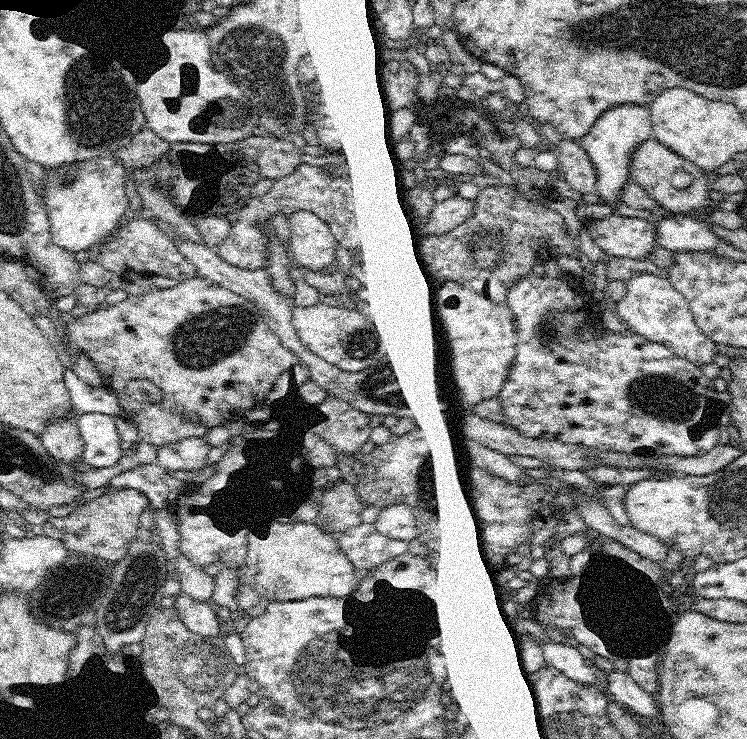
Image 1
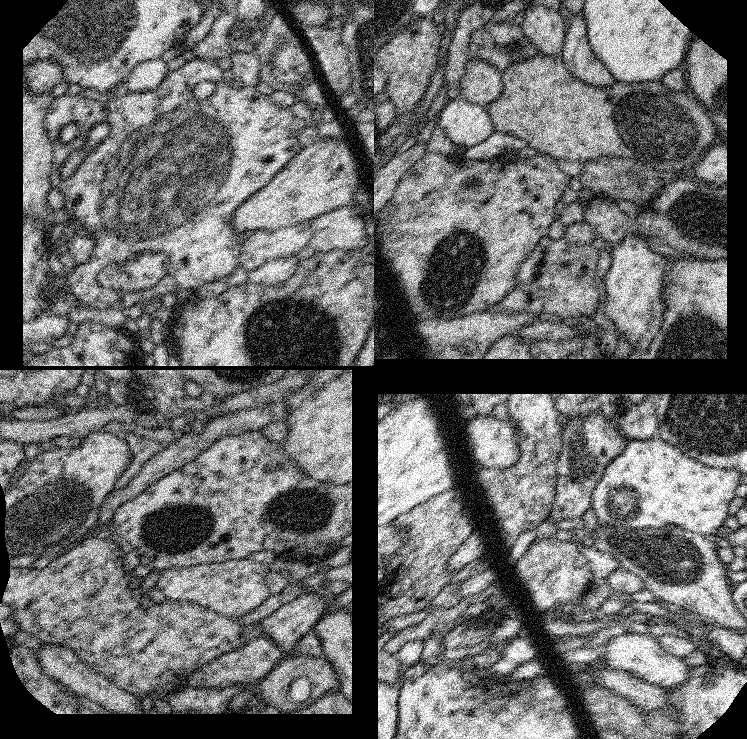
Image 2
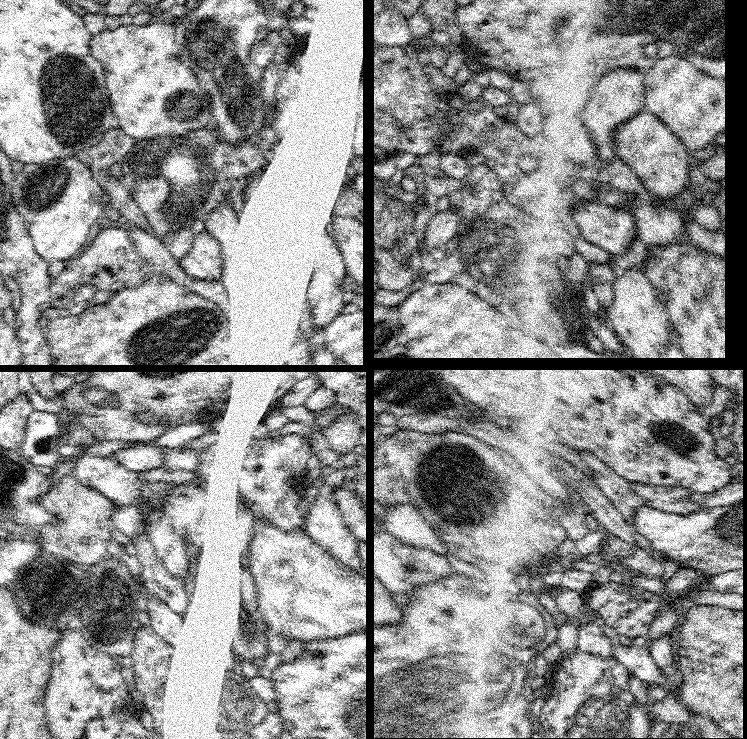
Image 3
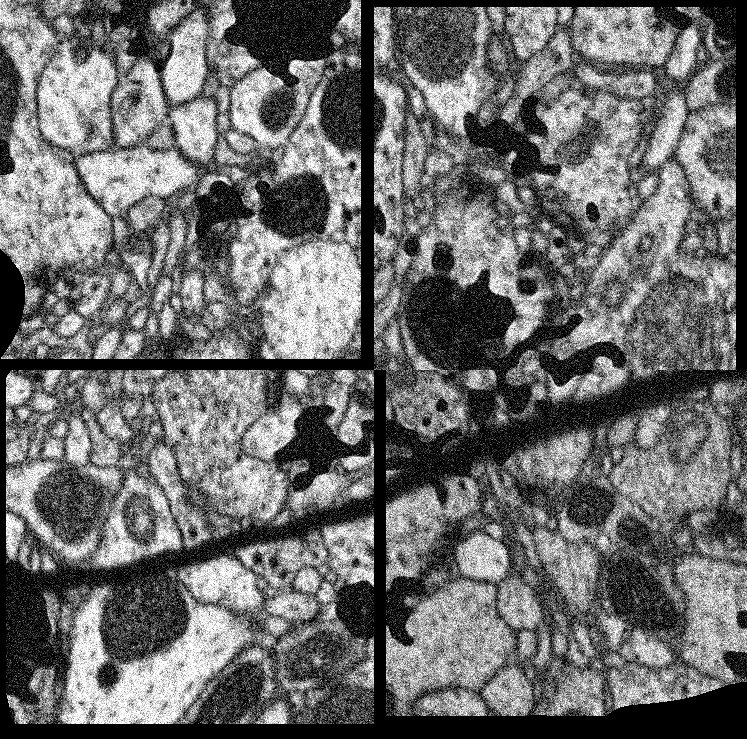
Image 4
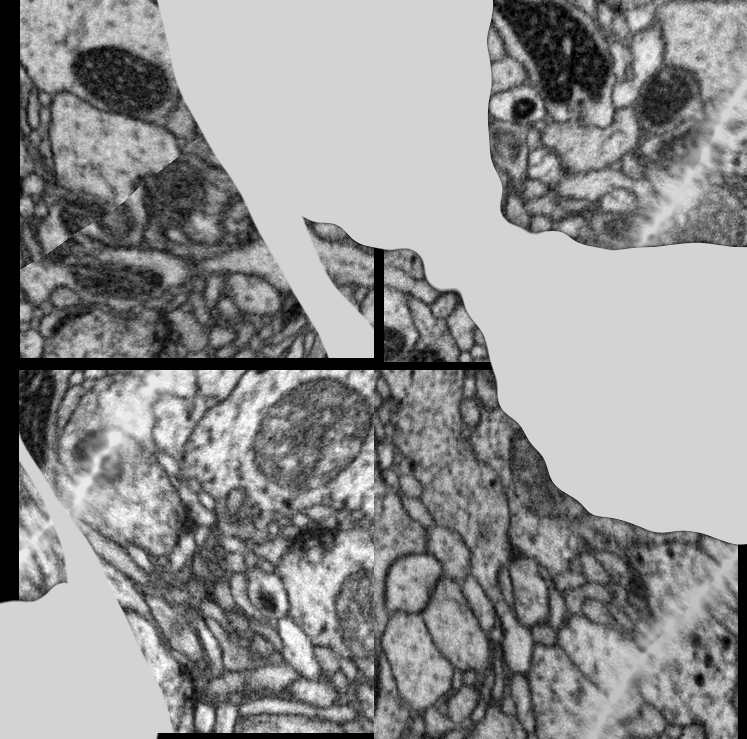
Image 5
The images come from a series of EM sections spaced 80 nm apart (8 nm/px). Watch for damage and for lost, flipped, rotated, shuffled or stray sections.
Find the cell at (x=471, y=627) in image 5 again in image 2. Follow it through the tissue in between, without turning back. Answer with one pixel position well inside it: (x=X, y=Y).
(x=273, y=690)

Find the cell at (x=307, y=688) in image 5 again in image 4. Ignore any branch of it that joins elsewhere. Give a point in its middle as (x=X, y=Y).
(x=634, y=85)

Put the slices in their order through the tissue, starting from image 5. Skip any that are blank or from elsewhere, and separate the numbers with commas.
5, 3, 1, 2, 4

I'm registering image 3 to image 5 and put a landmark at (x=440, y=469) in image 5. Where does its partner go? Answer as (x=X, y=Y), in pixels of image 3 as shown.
(x=507, y=142)

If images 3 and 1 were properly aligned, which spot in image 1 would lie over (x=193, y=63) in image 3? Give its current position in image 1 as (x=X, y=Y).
(x=229, y=75)

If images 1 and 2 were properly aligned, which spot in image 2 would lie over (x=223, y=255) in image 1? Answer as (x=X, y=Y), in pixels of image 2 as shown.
(x=515, y=333)

